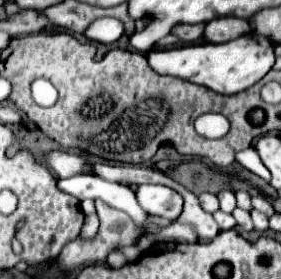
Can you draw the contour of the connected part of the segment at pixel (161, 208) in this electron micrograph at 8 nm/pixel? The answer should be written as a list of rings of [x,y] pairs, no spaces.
[[[139,185],[135,191],[139,205],[149,213],[165,219],[177,219],[183,207],[183,199],[179,193],[171,191],[163,185]]]

